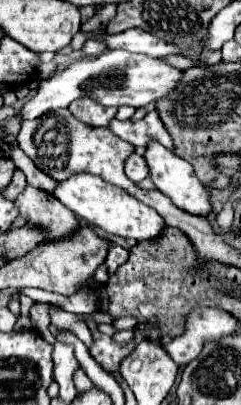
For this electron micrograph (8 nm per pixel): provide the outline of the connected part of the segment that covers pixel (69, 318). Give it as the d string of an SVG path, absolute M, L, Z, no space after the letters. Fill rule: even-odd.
M49 305L51 324L62 330L74 333L88 348L92 346L93 339L85 322L79 320L75 314L56 309Z

